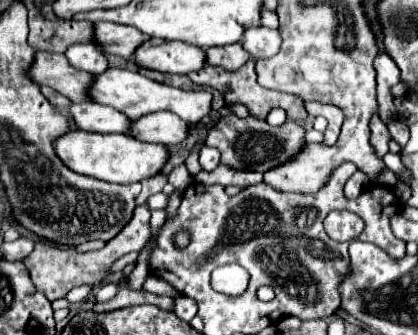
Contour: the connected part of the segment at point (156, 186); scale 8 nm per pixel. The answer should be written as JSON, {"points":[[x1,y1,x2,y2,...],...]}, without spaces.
{"points":[[156,174,154,178,148,178,146,182,140,182,142,184,142,192,138,194,138,198,136,198,136,202,138,204,144,204,152,194,156,194,156,192,162,192,162,188,166,186,166,182,168,182,168,176,166,174]]}

